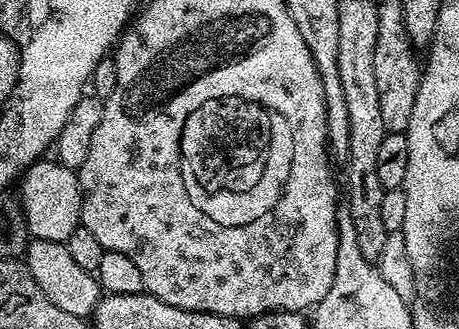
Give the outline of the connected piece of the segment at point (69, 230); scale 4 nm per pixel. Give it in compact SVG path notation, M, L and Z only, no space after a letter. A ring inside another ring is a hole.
M41 158L24 169L19 184L18 199L24 208L29 233L35 239L62 244L70 238L70 234L74 234L76 228L81 227L80 177L73 169L62 166L55 158Z

